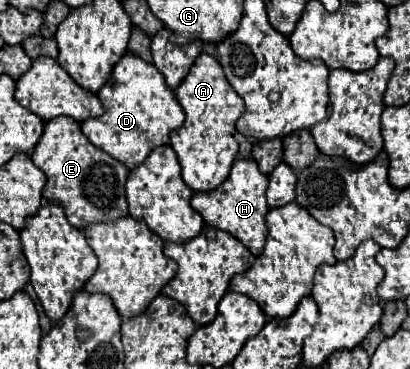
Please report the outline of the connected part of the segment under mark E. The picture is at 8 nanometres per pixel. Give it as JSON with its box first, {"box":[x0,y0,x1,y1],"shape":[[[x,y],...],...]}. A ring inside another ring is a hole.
{"box":[32,117,128,231],"shape":[[[56,117],[46,123],[44,137],[32,153],[32,161],[48,177],[42,191],[44,199],[64,207],[68,223],[82,231],[90,223],[116,221],[128,215],[128,203],[124,195],[124,185],[128,179],[128,169],[118,161],[112,161],[108,153],[100,153],[80,131],[80,125],[72,117]]]}

